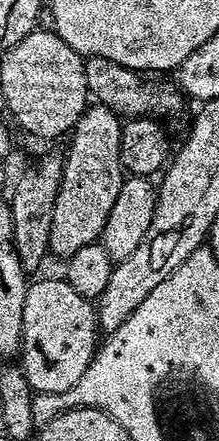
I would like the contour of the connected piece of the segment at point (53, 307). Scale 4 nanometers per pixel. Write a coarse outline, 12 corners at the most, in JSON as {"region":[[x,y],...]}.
{"region":[[61,277],[24,296],[31,391],[68,392],[96,353],[96,306]]}

